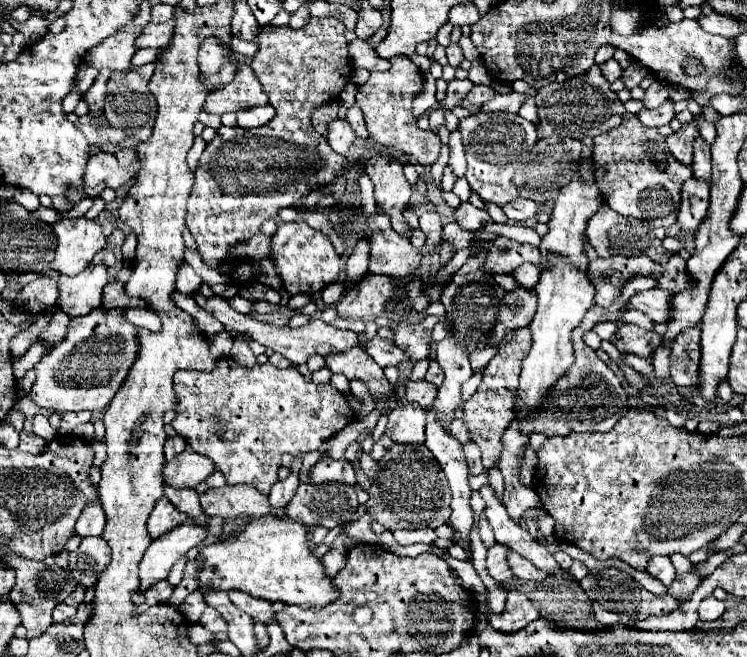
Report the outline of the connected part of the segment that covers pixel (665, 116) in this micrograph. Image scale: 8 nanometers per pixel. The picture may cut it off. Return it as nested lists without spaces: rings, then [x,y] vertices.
[[[667,100],[663,102],[659,108],[653,108],[653,110],[641,110],[637,114],[637,118],[647,124],[647,126],[663,126],[663,124],[669,124],[673,118],[675,118],[675,110],[673,110],[673,102]]]

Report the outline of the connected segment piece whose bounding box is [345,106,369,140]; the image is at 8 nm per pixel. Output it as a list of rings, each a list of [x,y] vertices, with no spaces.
[[[353,106],[353,108],[347,110],[347,118],[345,120],[351,124],[351,128],[357,132],[357,136],[361,136],[363,140],[369,138],[367,128],[365,128],[365,120],[363,120],[363,112],[357,106]]]

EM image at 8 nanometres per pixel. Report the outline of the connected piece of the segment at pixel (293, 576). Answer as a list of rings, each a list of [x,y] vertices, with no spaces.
[[[271,514],[253,518],[241,530],[235,530],[199,550],[197,562],[199,588],[191,592],[191,596],[187,596],[187,600],[183,600],[179,606],[179,612],[191,624],[195,624],[207,608],[207,602],[203,600],[203,588],[219,588],[223,592],[241,590],[255,598],[265,598],[269,602],[281,600],[301,608],[319,608],[337,598],[331,580],[323,574],[321,560],[315,558],[305,544],[305,526],[299,520],[283,520]]]

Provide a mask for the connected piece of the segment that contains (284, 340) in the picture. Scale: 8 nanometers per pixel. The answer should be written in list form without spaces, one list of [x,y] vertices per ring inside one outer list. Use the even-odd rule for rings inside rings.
[[[197,292],[193,298],[197,300],[199,306],[203,306],[207,312],[211,312],[223,326],[227,326],[227,328],[231,326],[233,330],[247,334],[247,336],[253,338],[255,342],[259,342],[259,344],[263,344],[263,346],[267,346],[267,348],[273,348],[275,352],[283,354],[285,358],[289,358],[289,360],[295,362],[295,364],[305,364],[311,354],[331,356],[331,354],[347,352],[347,350],[351,350],[353,346],[357,346],[357,334],[355,334],[355,332],[351,332],[351,330],[337,330],[337,328],[333,328],[331,324],[325,324],[325,322],[319,320],[319,318],[311,318],[311,322],[305,324],[305,326],[301,326],[301,328],[289,328],[289,326],[281,326],[281,328],[279,328],[279,326],[263,324],[263,322],[253,320],[253,318],[245,318],[245,314],[235,312],[235,310],[227,304],[227,300],[221,298],[221,296],[213,296],[213,298],[205,300],[205,298]]]

